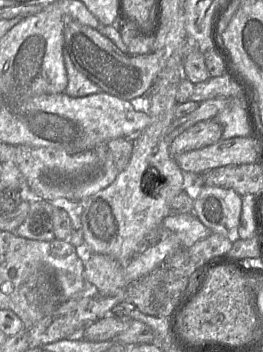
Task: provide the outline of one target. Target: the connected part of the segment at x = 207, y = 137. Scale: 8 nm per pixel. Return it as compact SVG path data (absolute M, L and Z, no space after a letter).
M214 120L200 121L177 136L170 144L172 155L212 145L222 139L222 126Z

